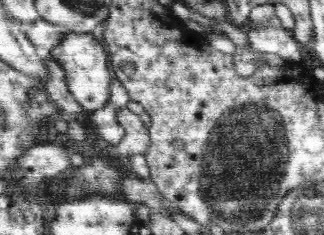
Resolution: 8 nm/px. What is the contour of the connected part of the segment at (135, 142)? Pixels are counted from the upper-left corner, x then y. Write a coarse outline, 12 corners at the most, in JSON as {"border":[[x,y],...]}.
{"border":[[126,107],[116,115],[126,134],[113,153],[145,153],[150,134],[140,117]]}

